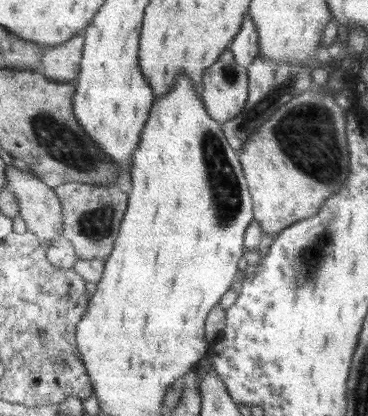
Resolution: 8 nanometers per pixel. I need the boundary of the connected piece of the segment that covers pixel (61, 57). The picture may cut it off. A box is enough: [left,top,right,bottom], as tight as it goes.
[42,30,84,84]

